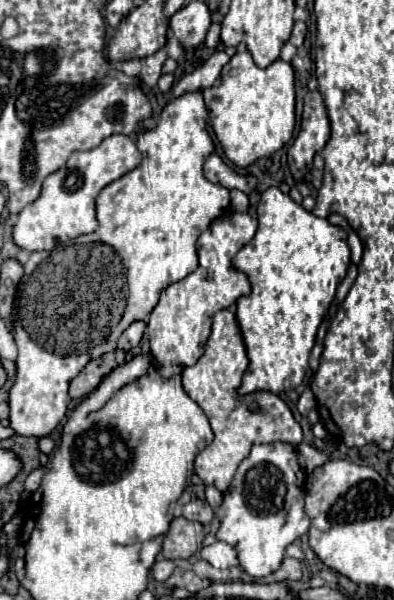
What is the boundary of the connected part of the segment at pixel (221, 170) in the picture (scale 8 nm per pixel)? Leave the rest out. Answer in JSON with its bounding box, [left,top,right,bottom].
[204,155,256,193]

